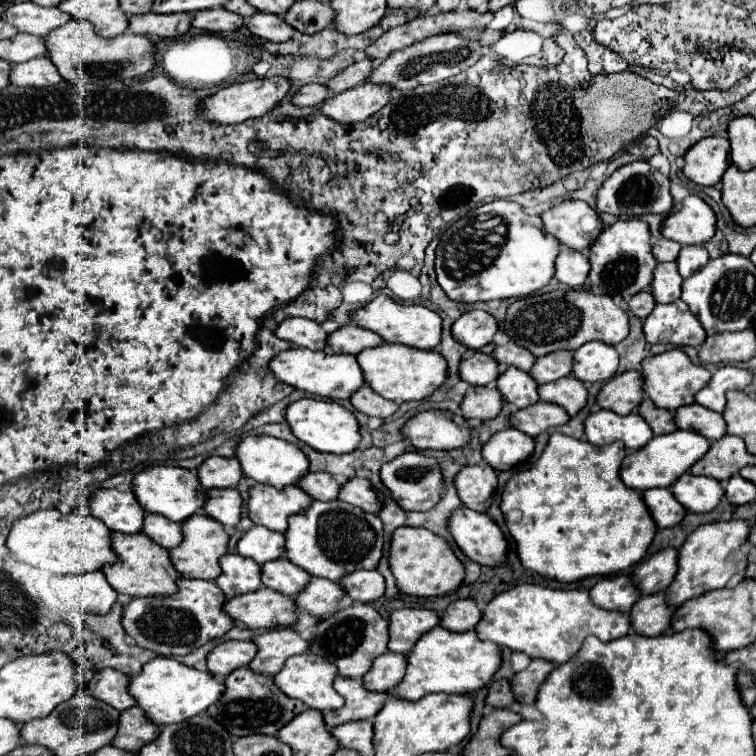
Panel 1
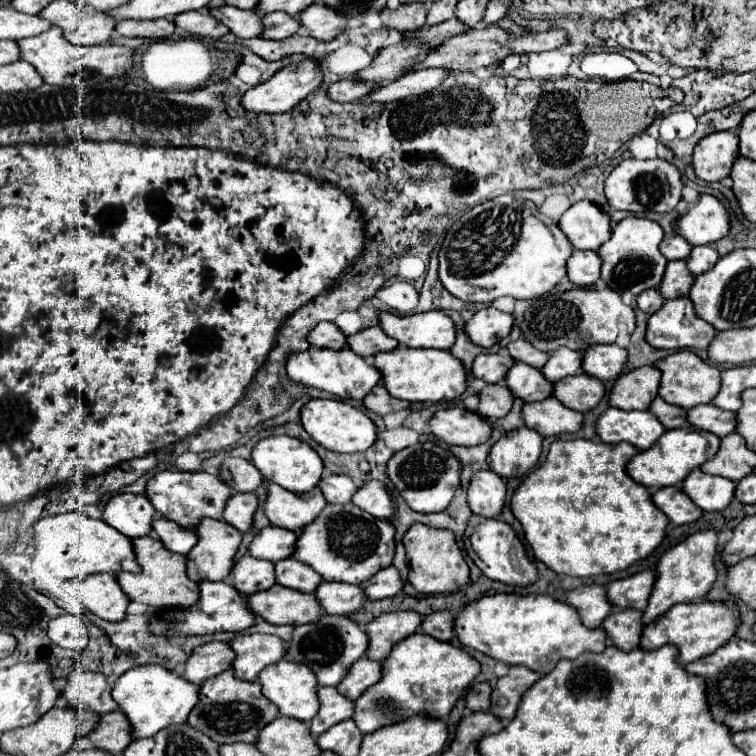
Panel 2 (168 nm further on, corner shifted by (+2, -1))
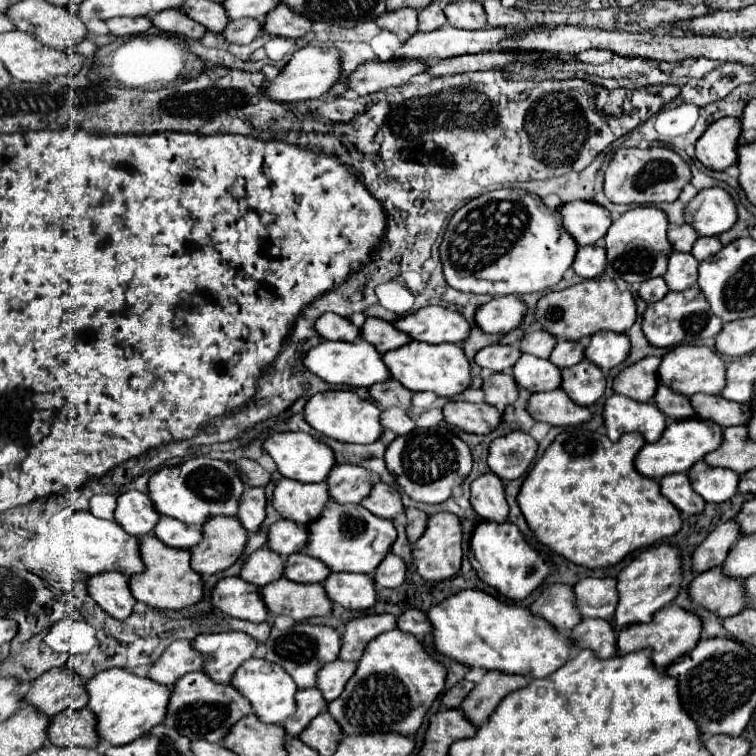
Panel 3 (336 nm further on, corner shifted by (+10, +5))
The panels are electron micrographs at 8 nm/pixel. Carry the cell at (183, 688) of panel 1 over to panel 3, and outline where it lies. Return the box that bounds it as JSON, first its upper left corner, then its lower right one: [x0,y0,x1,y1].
[86,669,170,745]

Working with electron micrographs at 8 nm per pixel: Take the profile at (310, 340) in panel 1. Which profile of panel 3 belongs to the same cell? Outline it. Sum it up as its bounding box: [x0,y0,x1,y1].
[316,313,360,341]

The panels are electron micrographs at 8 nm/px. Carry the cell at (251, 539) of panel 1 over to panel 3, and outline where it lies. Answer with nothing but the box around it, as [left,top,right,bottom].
[268,519,308,556]

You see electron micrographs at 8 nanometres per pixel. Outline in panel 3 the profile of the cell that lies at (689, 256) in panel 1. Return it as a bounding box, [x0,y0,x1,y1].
[692,237,724,261]

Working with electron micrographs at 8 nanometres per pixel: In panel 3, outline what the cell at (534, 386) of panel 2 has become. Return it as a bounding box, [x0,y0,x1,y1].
[512,355,562,393]

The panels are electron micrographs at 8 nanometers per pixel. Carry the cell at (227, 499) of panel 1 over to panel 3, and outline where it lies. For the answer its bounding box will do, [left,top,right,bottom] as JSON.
[238,487,266,533]

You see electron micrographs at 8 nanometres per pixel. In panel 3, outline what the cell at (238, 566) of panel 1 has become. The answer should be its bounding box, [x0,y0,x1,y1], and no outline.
[240,547,284,587]

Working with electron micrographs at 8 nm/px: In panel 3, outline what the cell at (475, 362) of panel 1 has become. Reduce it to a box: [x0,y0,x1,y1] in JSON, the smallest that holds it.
[476,345,522,373]

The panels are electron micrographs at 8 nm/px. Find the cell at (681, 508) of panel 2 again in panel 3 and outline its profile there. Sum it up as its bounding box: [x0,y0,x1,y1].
[660,473,704,513]

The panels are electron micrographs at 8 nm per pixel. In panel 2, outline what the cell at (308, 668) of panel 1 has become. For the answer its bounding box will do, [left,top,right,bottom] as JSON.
[258,659,318,723]

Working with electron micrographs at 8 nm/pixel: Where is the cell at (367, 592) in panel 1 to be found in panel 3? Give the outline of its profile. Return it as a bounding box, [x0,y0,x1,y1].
[374,553,406,587]

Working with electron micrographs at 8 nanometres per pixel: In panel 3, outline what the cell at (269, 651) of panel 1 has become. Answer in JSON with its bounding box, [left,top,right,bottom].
[194,631,258,683]

